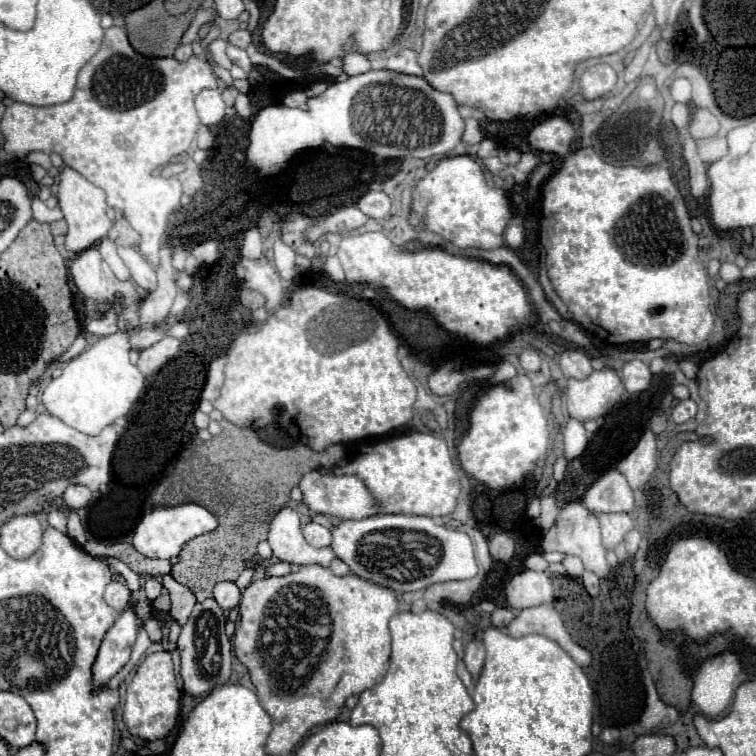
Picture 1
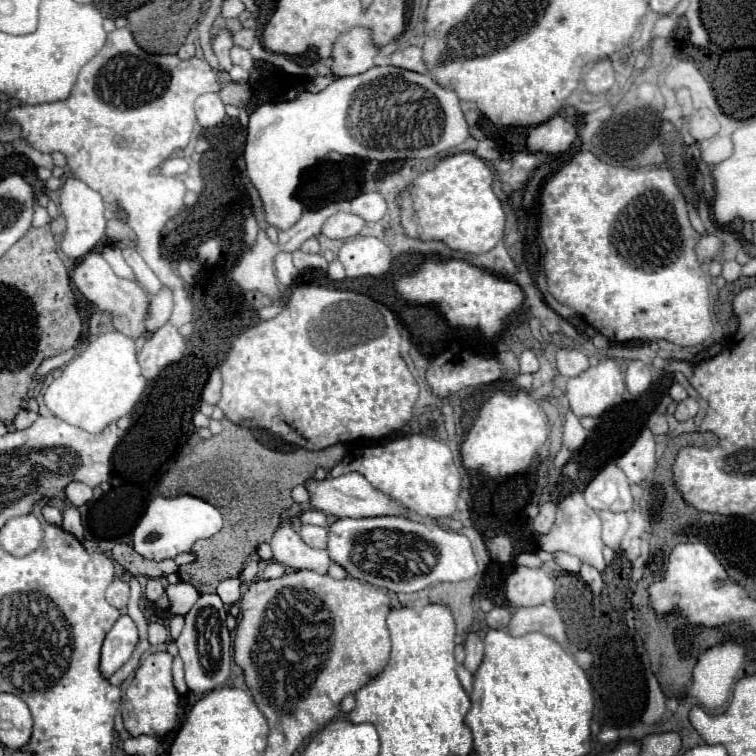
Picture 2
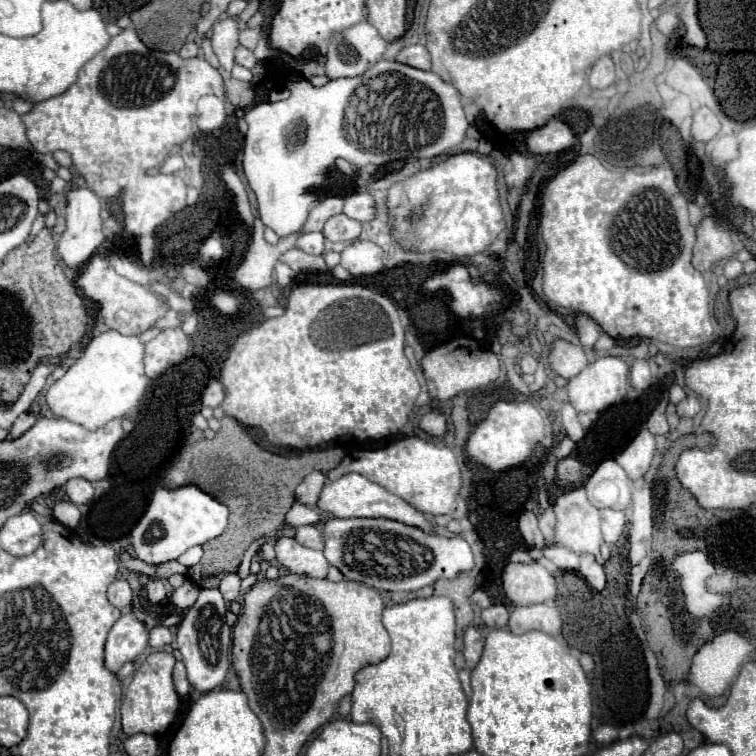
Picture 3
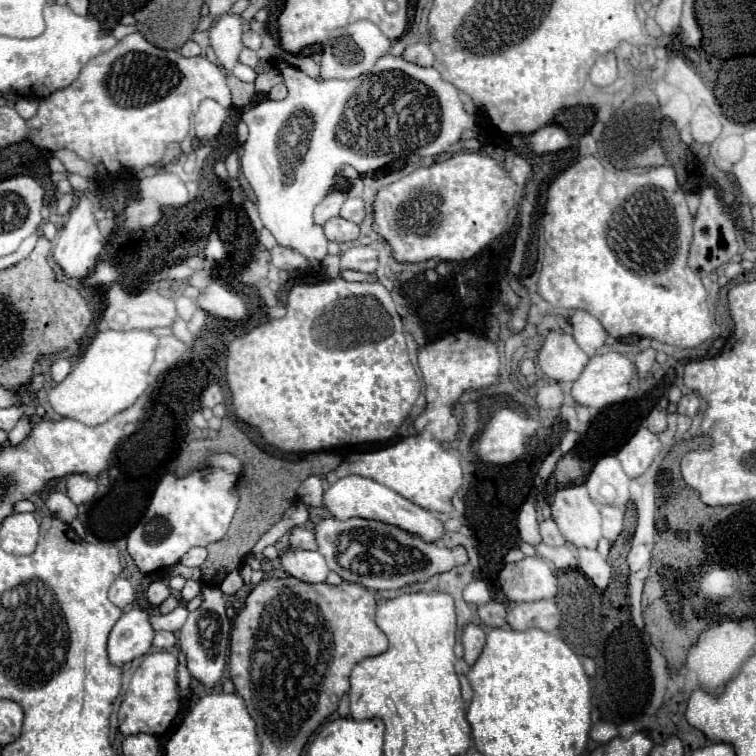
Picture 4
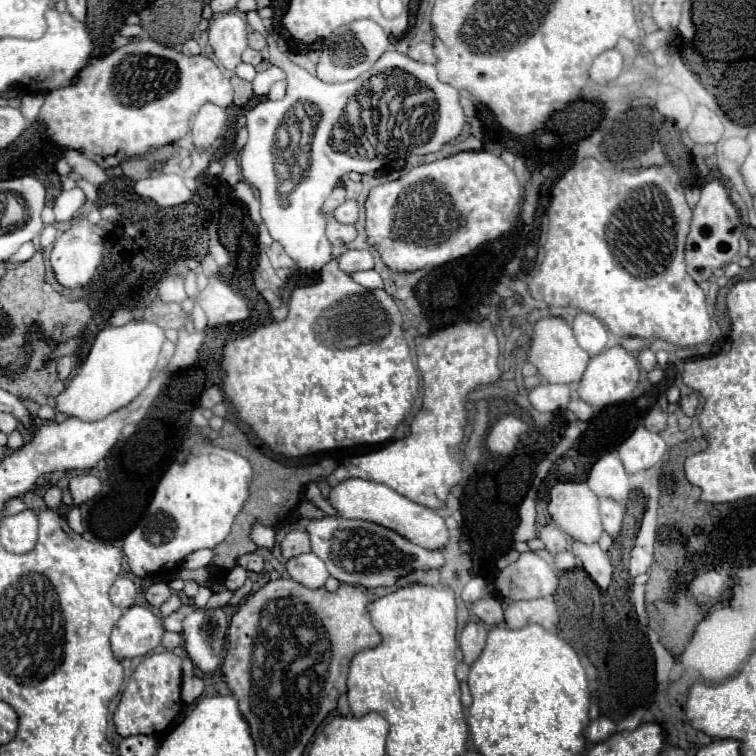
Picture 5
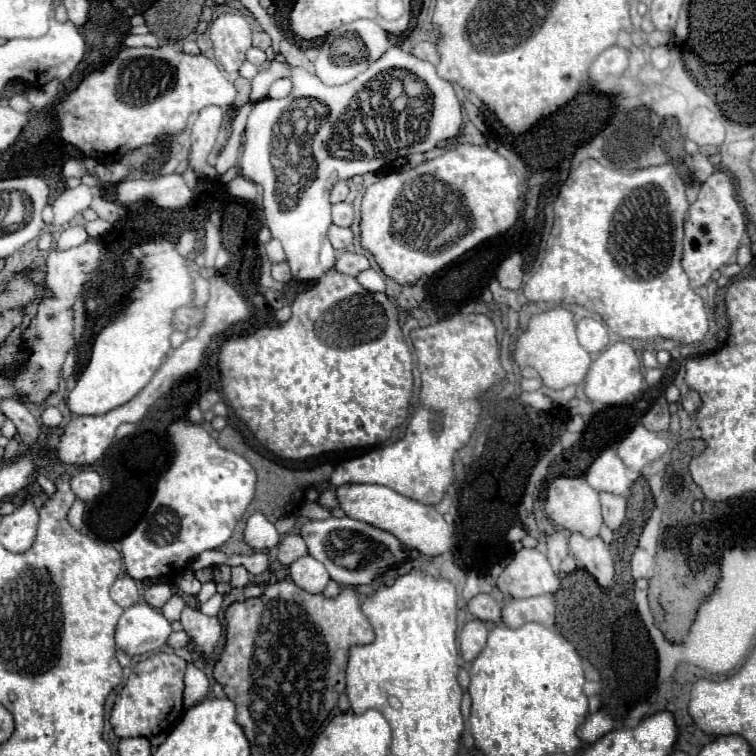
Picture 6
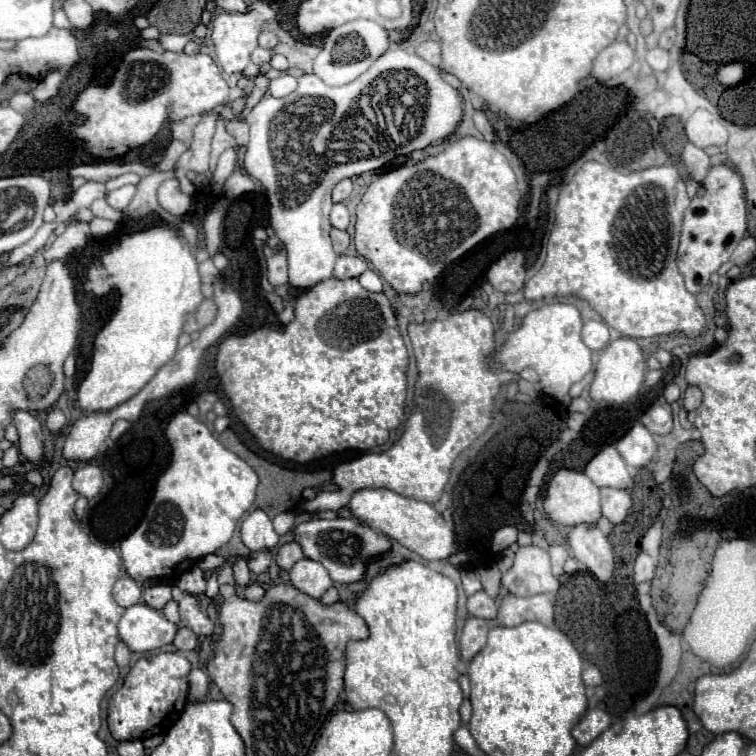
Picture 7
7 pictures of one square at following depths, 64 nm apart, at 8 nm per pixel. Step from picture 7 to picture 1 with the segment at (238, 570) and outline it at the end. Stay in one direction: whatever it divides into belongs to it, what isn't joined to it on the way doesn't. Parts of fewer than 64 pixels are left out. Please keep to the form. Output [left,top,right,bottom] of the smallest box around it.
[214,582,240,608]

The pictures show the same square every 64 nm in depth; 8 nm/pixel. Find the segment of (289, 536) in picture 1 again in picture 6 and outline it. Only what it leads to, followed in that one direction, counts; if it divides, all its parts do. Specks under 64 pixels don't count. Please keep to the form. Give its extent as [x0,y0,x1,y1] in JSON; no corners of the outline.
[288,556,330,594]

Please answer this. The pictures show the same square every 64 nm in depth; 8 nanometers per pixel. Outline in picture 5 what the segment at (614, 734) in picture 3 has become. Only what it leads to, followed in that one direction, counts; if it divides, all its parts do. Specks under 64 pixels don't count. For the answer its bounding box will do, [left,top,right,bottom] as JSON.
[584,716,616,742]

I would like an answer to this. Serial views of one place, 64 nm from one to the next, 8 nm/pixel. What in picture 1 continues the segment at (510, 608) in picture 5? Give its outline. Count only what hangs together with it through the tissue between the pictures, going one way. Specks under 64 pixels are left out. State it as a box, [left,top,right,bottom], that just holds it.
[508,604,592,668]

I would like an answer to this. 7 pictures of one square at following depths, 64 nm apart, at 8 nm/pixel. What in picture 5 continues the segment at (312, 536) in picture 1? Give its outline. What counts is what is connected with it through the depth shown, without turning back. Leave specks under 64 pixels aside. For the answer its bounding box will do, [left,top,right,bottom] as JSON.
[280,528,310,560]

